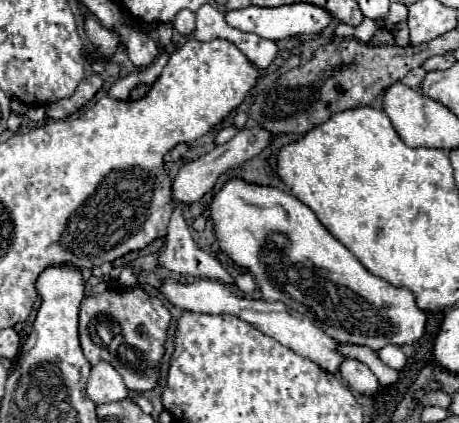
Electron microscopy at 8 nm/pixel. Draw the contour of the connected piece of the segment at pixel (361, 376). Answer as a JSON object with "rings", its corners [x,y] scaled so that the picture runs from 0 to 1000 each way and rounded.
{"rings":[[[749,849],[736,868],[749,905],[758,905],[771,924],[780,929],[802,929],[815,934],[828,915],[824,896],[815,896],[815,882],[784,853],[776,849]]]}

